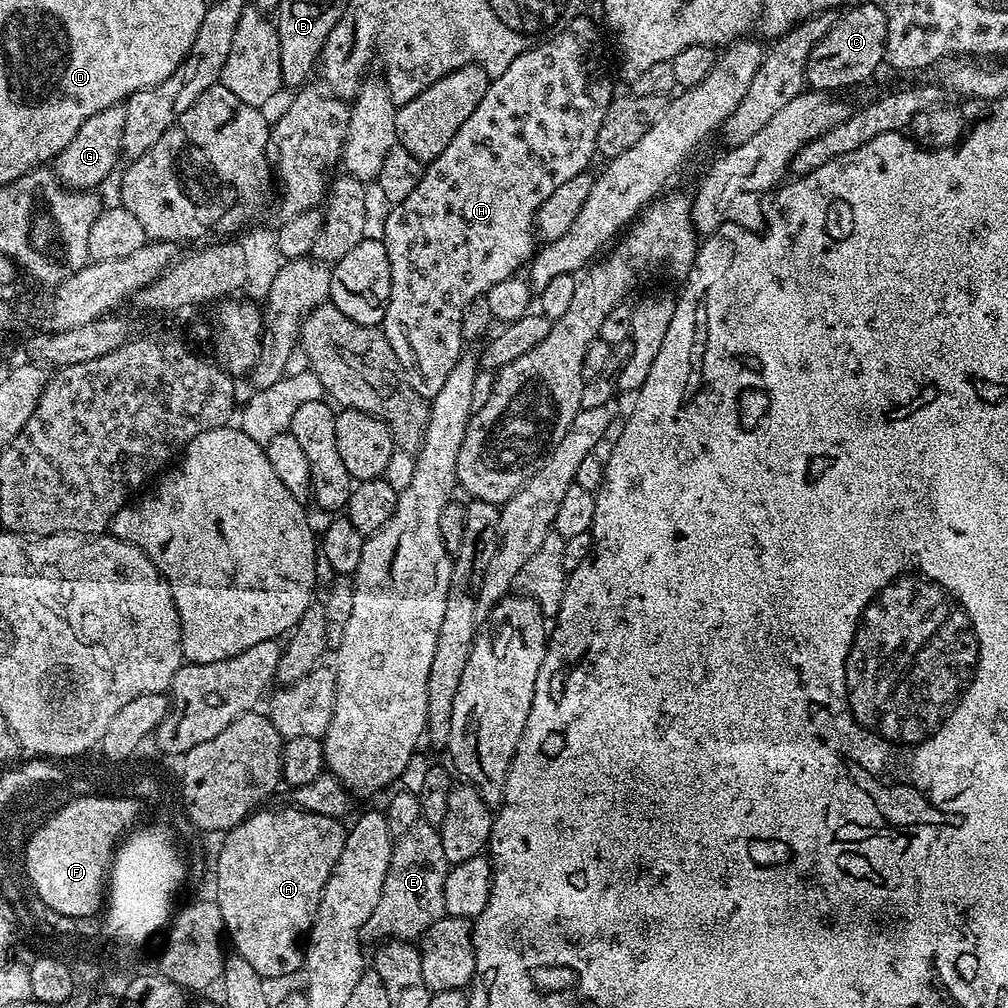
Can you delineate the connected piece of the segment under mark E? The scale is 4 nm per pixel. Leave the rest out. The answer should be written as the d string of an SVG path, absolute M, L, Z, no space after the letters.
M423 822L410 826L392 846L386 882L382 882L382 898L374 906L374 914L366 918L363 935L375 942L390 940L419 941L434 922L446 915L444 911L444 883L450 865L442 854L440 833L433 825Z

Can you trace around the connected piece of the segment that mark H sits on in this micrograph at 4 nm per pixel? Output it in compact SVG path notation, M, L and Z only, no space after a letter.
M587 14L575 16L569 23L568 27L560 29L559 32L541 39L540 43L535 44L532 48L527 48L514 62L510 62L506 74L495 77L489 83L486 94L482 94L482 102L478 102L474 114L462 122L462 130L454 134L450 146L438 154L436 160L431 161L424 169L424 177L414 186L414 191L410 193L410 198L406 198L401 204L391 205L388 217L384 220L384 233L382 239L388 257L390 258L390 302L384 315L382 331L384 337L390 342L394 354L398 354L398 362L414 390L425 398L431 398L442 390L442 382L454 370L454 366L460 360L462 349L466 341L462 336L462 316L464 308L470 306L472 300L483 297L492 286L498 286L506 278L517 275L521 271L520 267L527 265L531 261L534 253L538 248L538 240L534 235L534 225L536 223L536 212L562 186L562 182L567 182L570 178L577 176L579 172L585 171L591 162L592 156L597 155L596 139L598 138L598 126L602 126L602 118L614 99L612 92L612 80L608 77L608 68L604 65L604 44L600 41L600 32L596 29L596 24Z

